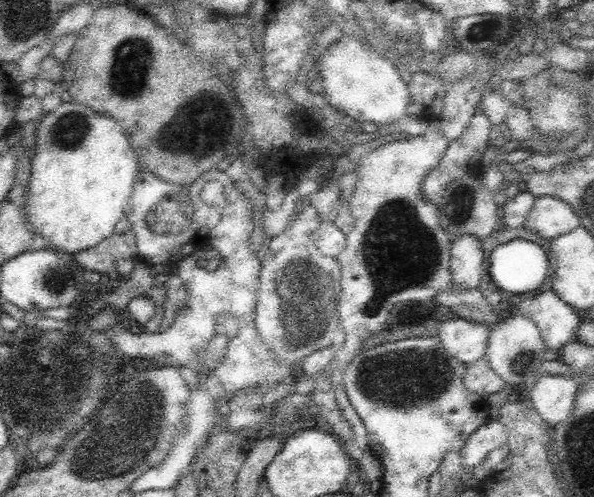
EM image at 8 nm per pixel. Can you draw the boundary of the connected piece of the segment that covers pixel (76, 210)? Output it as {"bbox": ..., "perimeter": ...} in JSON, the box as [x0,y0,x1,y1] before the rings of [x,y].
{"bbox":[23,101,139,254],"perimeter":[[[74,101],[61,102],[54,111],[40,118],[36,135],[31,141],[34,152],[23,203],[28,229],[42,236],[50,249],[66,254],[90,249],[112,236],[116,223],[124,218],[125,205],[129,202],[139,170],[137,155],[118,121]]]}

